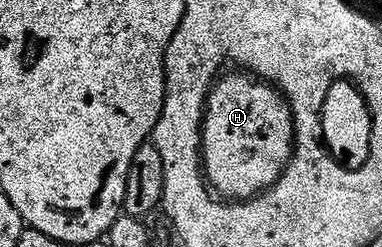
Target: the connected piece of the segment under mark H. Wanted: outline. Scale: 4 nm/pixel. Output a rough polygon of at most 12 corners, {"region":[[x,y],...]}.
{"region":[[244,68],[207,100],[202,167],[228,203],[284,172],[297,112]]}

